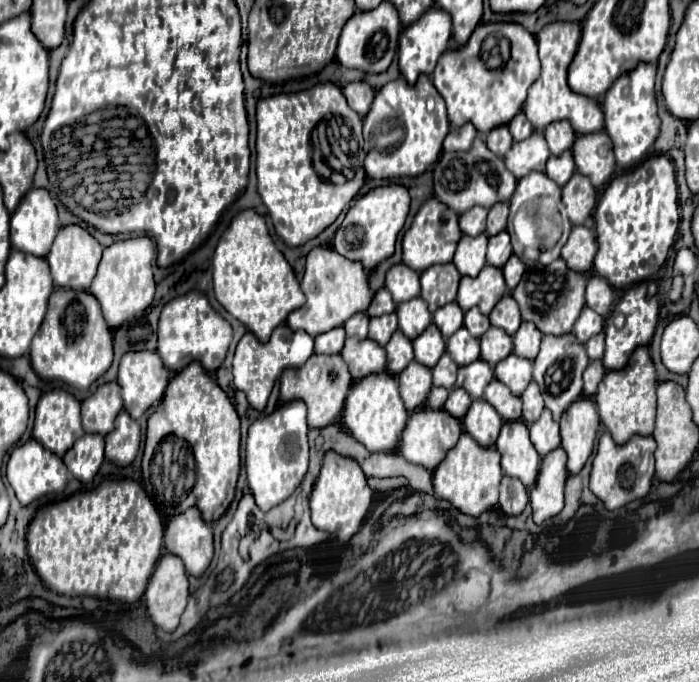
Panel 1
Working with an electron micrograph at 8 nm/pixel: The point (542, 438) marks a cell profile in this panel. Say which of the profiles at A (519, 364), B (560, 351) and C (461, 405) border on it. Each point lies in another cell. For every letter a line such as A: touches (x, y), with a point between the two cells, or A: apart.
A: apart
B: touches (551, 415)
C: apart

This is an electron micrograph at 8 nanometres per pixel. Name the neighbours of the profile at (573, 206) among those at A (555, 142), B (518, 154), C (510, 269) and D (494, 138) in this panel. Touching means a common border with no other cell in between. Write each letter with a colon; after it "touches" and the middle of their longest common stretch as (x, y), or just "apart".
A: apart
B: apart
C: apart
D: apart

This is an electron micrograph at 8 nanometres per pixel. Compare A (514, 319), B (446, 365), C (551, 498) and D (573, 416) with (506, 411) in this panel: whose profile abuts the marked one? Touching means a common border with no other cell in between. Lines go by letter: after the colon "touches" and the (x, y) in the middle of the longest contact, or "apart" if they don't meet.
A: apart
B: apart
C: apart
D: apart

